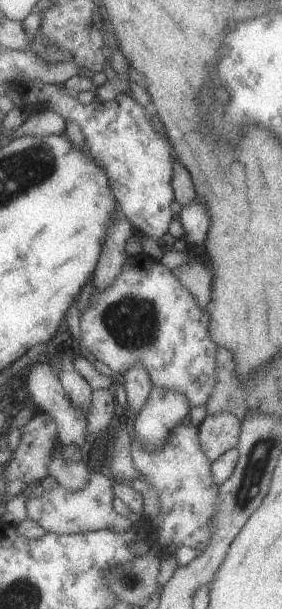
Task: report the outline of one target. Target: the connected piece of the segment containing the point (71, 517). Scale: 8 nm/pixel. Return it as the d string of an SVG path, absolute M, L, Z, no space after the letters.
M107 471L92 472L89 484L83 490L67 490L58 481L53 488L44 492L40 497L28 495L27 507L29 517L35 520L47 532L59 535L71 535L74 533L87 533L99 530L113 530L113 532L127 532L136 523L134 516L121 516L117 514L113 500L115 492L113 477Z

